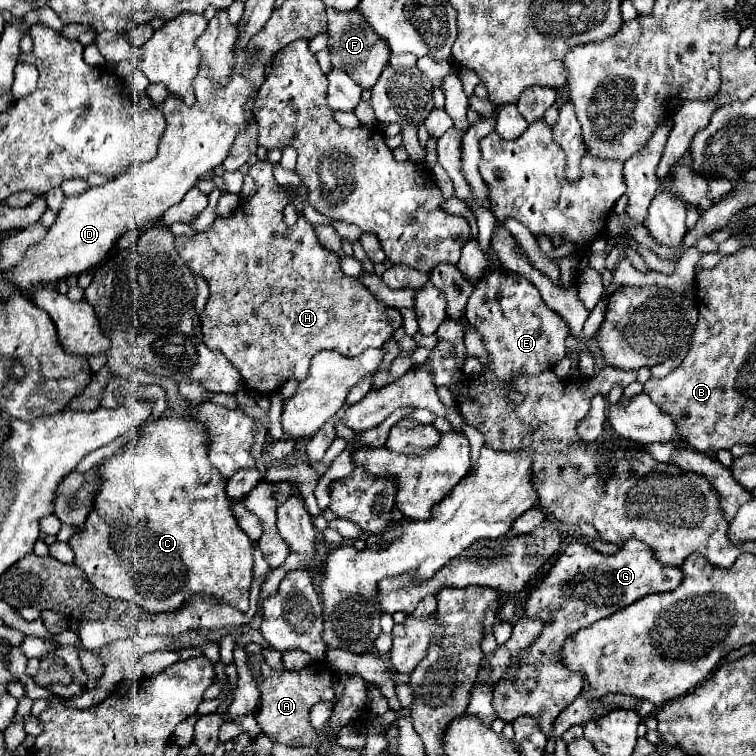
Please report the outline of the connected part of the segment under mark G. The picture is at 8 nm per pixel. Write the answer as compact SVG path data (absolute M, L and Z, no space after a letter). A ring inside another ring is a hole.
M641 541L625 543L617 555L603 555L587 543L569 543L565 551L557 557L551 571L535 585L527 587L527 599L523 603L521 615L529 619L537 617L545 625L535 643L515 655L511 669L507 669L507 673L511 673L515 681L503 681L503 685L497 685L497 717L513 723L513 719L521 715L531 715L543 727L545 735L549 735L555 717L583 689L583 673L569 671L567 665L561 665L565 641L573 637L581 627L609 617L649 593L663 593L675 589L681 579L683 575L679 567L659 563L653 557L651 549Z

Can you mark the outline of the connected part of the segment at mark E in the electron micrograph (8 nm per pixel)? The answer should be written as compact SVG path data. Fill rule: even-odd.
M491 273L487 281L477 281L465 309L467 321L483 335L485 347L493 359L493 373L501 381L511 381L513 373L543 373L553 369L565 357L567 323L545 305L537 287L519 273Z

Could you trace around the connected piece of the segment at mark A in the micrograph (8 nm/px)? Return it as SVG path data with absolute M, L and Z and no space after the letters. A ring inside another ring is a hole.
M257 655L248 656L251 671L263 675L263 689L261 689L261 705L255 713L255 719L265 735L273 741L287 743L291 747L301 745L315 745L319 747L323 741L323 733L315 731L309 723L309 709L319 701L335 701L333 693L333 671L325 663L313 663L301 671L287 671L287 669L273 669L265 663L265 659Z

